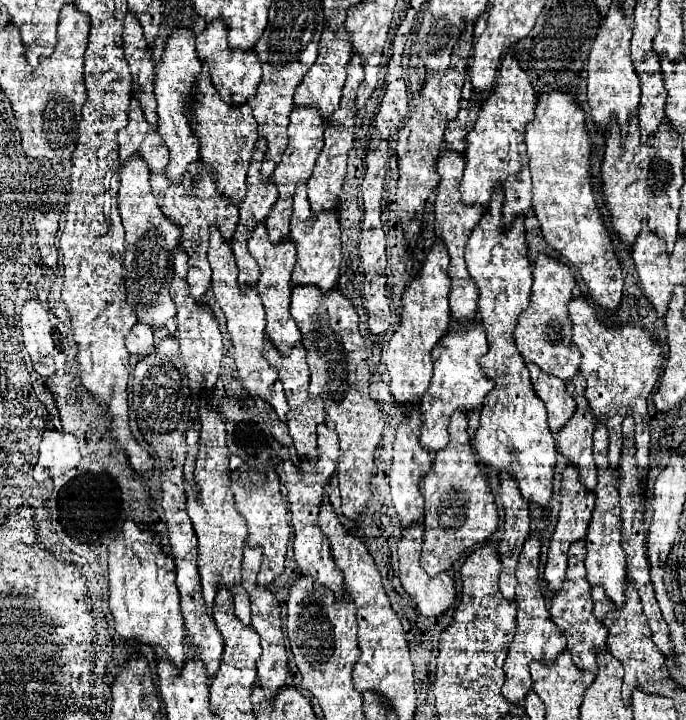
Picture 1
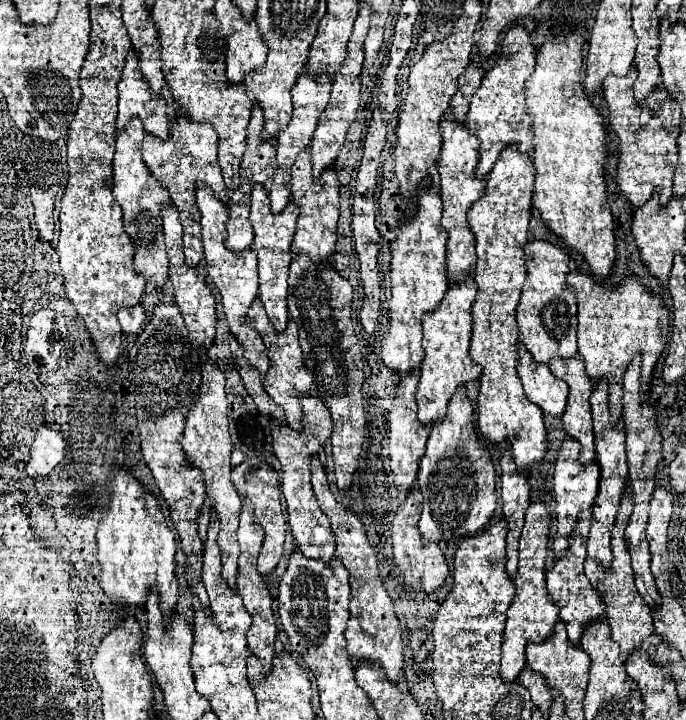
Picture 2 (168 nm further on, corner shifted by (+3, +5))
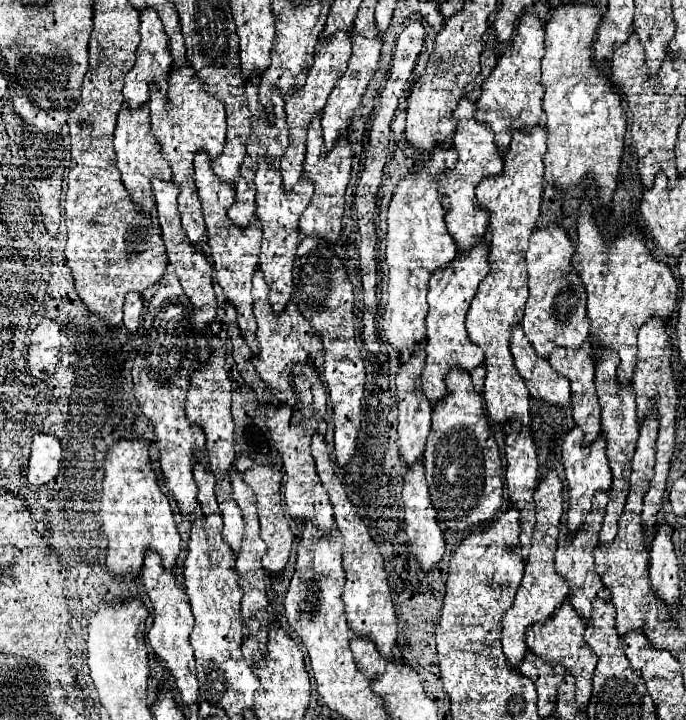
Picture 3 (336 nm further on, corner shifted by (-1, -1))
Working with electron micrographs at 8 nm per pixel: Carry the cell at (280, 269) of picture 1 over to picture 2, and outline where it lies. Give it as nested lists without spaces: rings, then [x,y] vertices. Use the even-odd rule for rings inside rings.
[[[260,185],[252,189],[252,209],[250,209],[250,225],[254,229],[254,243],[258,255],[258,275],[260,275],[260,299],[266,307],[266,313],[278,333],[282,333],[288,325],[288,307],[286,307],[286,293],[288,293],[288,267],[292,263],[290,243],[296,231],[296,205],[288,203],[280,215],[270,213],[268,191]]]

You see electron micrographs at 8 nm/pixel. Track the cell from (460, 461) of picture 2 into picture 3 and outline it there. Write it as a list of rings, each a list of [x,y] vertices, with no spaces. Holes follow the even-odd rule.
[[[450,369],[446,387],[446,397],[432,409],[432,429],[424,451],[424,463],[440,527],[446,531],[464,531],[494,519],[498,513],[502,505],[502,461],[484,413],[482,397],[474,391],[470,373]]]

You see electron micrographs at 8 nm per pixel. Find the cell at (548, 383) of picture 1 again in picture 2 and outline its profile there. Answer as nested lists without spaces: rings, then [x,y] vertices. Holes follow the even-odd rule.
[[[518,343],[518,375],[528,399],[542,407],[546,415],[562,415],[568,401],[568,387],[556,379],[542,363],[534,363],[532,355]]]

